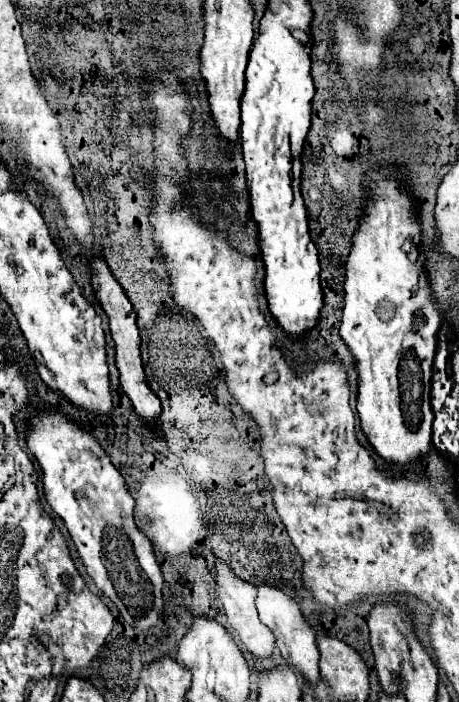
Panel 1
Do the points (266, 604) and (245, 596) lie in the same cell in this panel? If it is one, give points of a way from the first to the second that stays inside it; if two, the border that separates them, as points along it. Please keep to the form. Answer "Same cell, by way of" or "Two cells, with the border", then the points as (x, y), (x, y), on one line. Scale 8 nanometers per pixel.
Two cells, with the border (258, 587), (256, 597), (257, 610), (261, 620), (273, 632), (276, 647)

